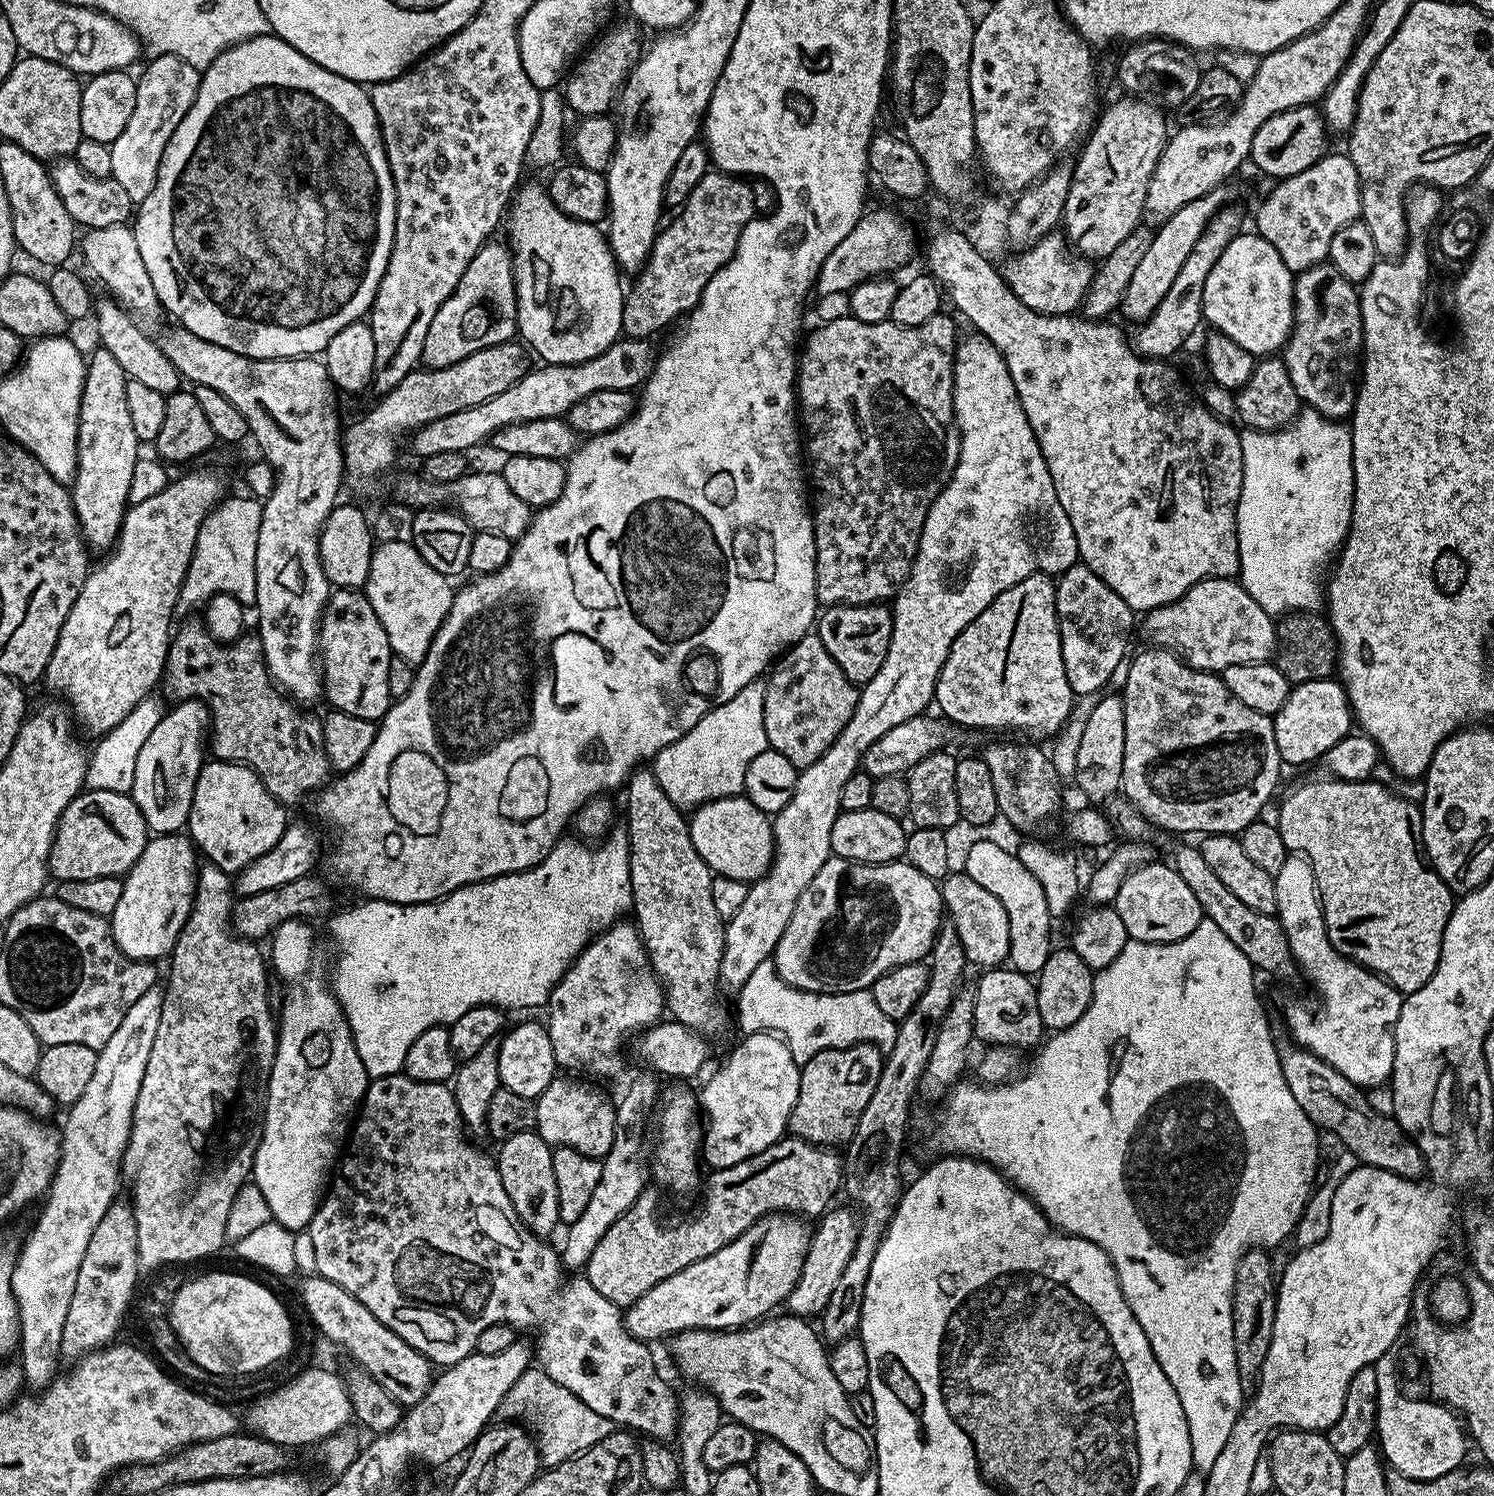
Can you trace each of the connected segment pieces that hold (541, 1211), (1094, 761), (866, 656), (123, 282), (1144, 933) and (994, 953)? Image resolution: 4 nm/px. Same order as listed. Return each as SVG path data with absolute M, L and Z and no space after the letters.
M535 1130L514 1134L514 1138L499 1145L498 1167L502 1186L510 1194L512 1208L518 1218L532 1233L541 1238L551 1237L551 1232L558 1228L558 1182L554 1178L553 1149Z
M1101 695L1098 706L1094 707L1086 721L1082 742L1079 743L1074 784L1080 787L1085 801L1100 806L1111 801L1121 791L1122 758L1126 742L1126 714L1124 701L1119 695Z
M883 603L828 606L819 613L818 634L822 638L822 646L826 646L826 650L830 650L830 658L834 658L834 662L838 662L838 666L842 666L842 674L846 674L846 678L850 678L852 684L863 686L872 681L874 674L878 674L878 670L886 658L892 641L892 614Z
M128 224L90 228L82 236L82 252L88 268L109 288L111 295L133 313L141 312L152 316L161 311L160 299L146 274L146 262L142 262L142 253L138 251L136 233Z
M1155 862L1142 866L1131 872L1122 882L1122 890L1118 890L1114 901L1114 907L1118 918L1122 918L1122 926L1126 926L1129 937L1134 940L1141 940L1147 944L1169 944L1178 942L1198 926L1198 922L1205 919L1203 910L1198 906L1198 898L1194 898L1194 890L1178 878L1178 874L1167 863Z
M962 870L953 871L942 881L942 904L946 909L947 919L958 930L958 938L962 942L969 965L981 964L987 970L1003 965L1008 959L1010 950L1010 922L1002 902L990 894L990 890L978 886L974 878L970 878Z

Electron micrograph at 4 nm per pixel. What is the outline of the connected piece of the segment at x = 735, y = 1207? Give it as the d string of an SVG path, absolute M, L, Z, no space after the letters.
M781 1138L774 1146L762 1150L762 1154L754 1154L729 1168L717 1168L711 1175L709 1180L707 1177L703 1181L704 1197L696 1208L696 1216L664 1225L656 1217L660 1212L661 1193L655 1187L648 1186L632 1203L630 1210L622 1214L614 1226L602 1234L602 1238L598 1238L598 1246L594 1246L594 1252L590 1254L586 1265L586 1275L590 1286L594 1286L602 1298L610 1298L610 1302L617 1304L621 1310L627 1310L631 1304L638 1302L638 1298L642 1298L642 1294L646 1294L646 1290L650 1290L650 1286L658 1286L662 1278L670 1278L670 1274L678 1274L678 1270L722 1250L722 1246L734 1242L734 1238L750 1230L750 1226L758 1223L763 1216L799 1214L804 1218L822 1217L833 1203L832 1195L841 1191L844 1166L839 1151L829 1150L819 1144L807 1144L805 1140Z

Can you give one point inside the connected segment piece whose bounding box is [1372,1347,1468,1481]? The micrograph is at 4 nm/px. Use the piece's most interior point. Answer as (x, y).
(1422, 1439)

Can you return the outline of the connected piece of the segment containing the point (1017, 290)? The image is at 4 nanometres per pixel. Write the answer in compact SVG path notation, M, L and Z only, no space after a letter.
M1059 231L1049 232L1037 244L1023 249L1017 256L1020 257L1009 266L1008 272L1006 268L1006 283L1009 288L1014 290L1014 294L1027 308L1047 316L1067 316L1075 313L1083 305L1084 295L1088 293L1088 288L1092 285L1094 264L1091 259L1069 251L1066 247L1065 237Z

